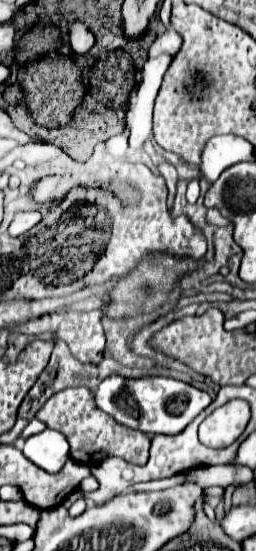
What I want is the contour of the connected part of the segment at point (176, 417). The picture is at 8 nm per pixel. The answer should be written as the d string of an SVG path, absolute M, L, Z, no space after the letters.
M113 374L97 386L95 402L103 412L107 412L111 418L115 418L119 424L127 428L141 430L145 434L179 434L197 414L201 414L211 404L211 396L175 378L123 378L119 374Z

